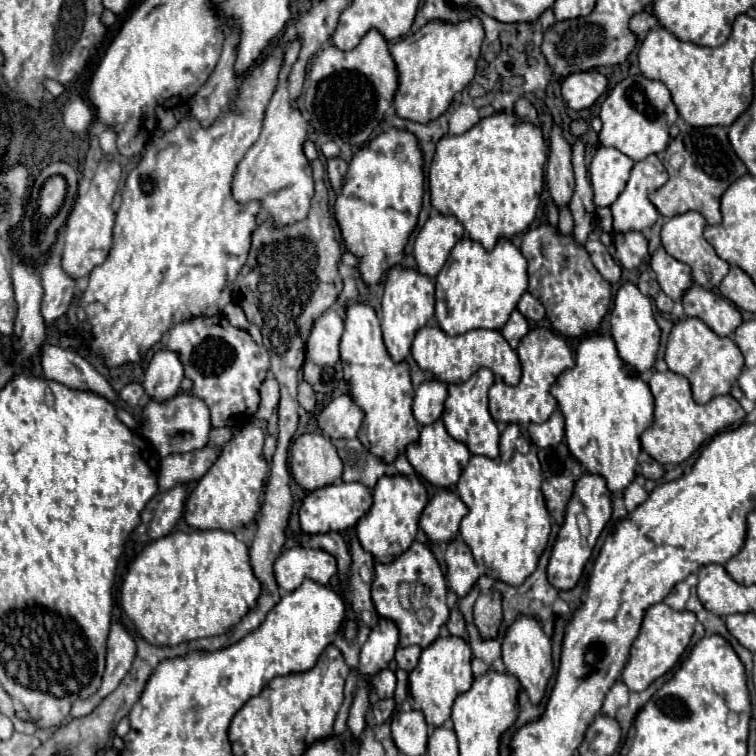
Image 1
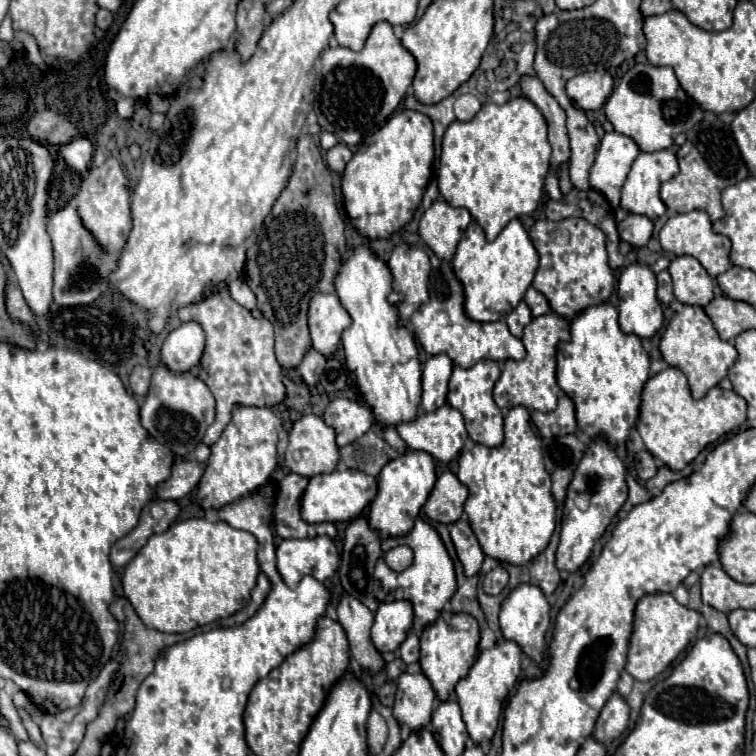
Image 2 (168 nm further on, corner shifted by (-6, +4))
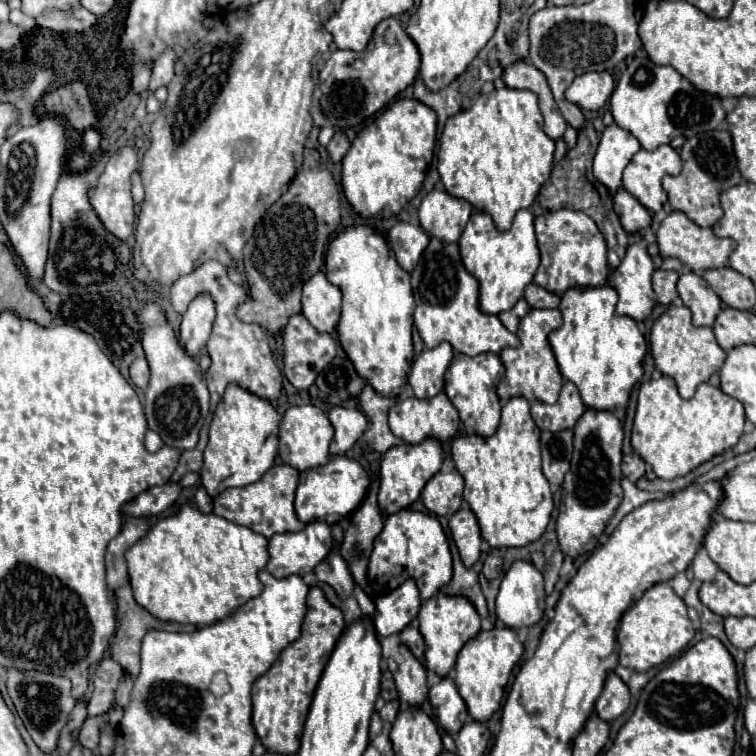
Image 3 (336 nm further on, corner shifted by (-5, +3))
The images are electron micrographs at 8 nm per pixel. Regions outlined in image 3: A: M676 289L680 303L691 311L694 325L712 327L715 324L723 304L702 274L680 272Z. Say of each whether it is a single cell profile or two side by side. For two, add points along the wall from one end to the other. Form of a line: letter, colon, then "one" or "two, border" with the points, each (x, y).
A: one

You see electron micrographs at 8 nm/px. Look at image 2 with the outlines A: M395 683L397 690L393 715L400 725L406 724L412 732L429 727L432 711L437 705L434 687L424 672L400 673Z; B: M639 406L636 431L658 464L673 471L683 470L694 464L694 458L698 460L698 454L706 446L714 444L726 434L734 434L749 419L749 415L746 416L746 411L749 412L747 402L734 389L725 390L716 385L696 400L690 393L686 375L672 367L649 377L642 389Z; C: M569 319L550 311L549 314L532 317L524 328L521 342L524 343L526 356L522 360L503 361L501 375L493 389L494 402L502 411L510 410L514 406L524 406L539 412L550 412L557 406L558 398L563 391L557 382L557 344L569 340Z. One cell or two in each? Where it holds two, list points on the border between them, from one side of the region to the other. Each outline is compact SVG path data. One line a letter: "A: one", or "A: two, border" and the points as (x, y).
A: one
B: one
C: one

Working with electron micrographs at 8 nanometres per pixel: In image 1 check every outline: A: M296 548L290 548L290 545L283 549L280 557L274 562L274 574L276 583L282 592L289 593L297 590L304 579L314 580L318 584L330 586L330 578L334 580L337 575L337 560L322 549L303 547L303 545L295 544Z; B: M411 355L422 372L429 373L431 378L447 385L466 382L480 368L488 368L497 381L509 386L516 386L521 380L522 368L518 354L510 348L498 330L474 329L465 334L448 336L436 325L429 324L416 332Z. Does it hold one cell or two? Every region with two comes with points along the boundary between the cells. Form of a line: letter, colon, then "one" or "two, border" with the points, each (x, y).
A: one
B: one

